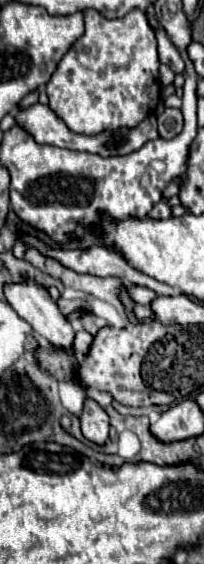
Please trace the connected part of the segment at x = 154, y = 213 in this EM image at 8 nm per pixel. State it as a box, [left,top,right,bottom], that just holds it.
[149,197,171,219]

